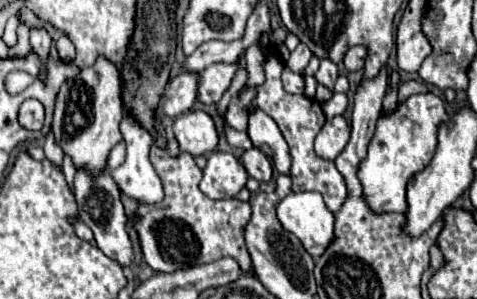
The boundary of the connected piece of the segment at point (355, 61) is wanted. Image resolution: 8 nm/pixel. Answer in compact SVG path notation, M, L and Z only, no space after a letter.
M355 45L355 47L351 47L351 49L347 51L347 55L345 55L345 69L347 69L347 71L359 71L359 69L363 69L365 57L367 57L365 45Z

